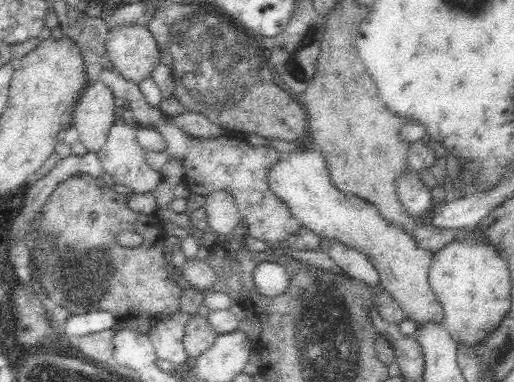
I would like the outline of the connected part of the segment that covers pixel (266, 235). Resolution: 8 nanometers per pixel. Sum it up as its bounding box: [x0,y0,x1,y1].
[101,70,305,246]

